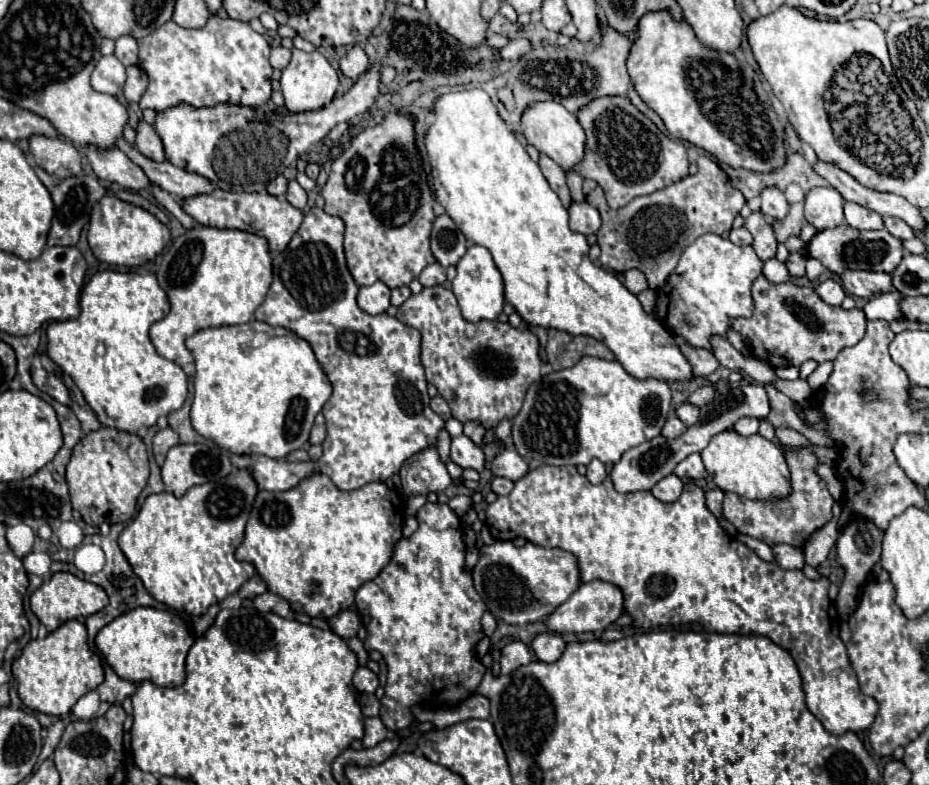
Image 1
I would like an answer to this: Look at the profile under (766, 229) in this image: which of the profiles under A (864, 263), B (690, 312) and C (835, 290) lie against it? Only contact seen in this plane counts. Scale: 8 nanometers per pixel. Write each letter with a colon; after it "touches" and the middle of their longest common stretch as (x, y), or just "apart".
A: apart
B: touches (756, 254)
C: apart

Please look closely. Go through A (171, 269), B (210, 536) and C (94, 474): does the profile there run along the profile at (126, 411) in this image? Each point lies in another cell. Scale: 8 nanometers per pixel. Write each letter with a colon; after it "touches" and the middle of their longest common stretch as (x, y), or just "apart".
A: touches (161, 319)
B: apart
C: touches (120, 430)

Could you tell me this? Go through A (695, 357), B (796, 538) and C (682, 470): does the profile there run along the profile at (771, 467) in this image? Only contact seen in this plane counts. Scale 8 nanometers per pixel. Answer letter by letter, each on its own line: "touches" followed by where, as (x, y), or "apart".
A: apart
B: touches (770, 498)
C: touches (703, 463)

